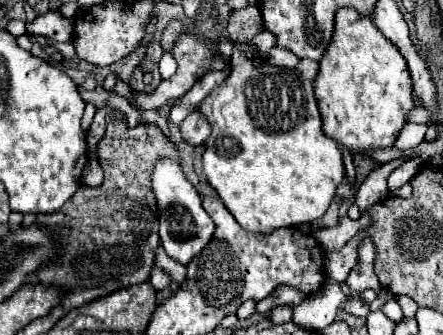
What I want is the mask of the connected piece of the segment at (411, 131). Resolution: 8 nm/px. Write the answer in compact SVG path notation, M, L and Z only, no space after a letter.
M407 123L407 125L401 129L395 147L397 147L397 149L413 149L413 147L417 147L419 143L425 141L425 131L427 131L427 125Z

